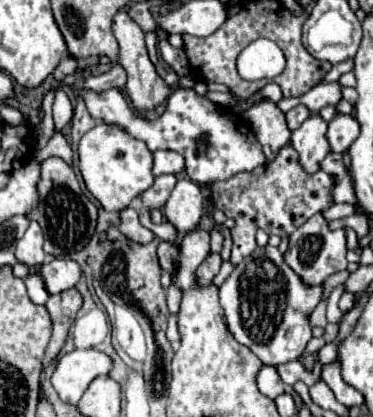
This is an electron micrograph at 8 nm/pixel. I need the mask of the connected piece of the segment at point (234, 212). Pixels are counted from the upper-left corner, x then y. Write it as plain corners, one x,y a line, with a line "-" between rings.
291,145
283,147
275,161
257,167
251,173
235,175
227,181
219,181
211,185
213,205
225,213
225,217
235,219
235,227
231,229
231,263
239,265
251,251
257,249
255,231
263,229
269,235
289,237
297,227
301,227
311,215
321,213
333,205
331,199
331,177
325,171
317,171
315,175
303,175
299,171
299,161
295,159
295,151

